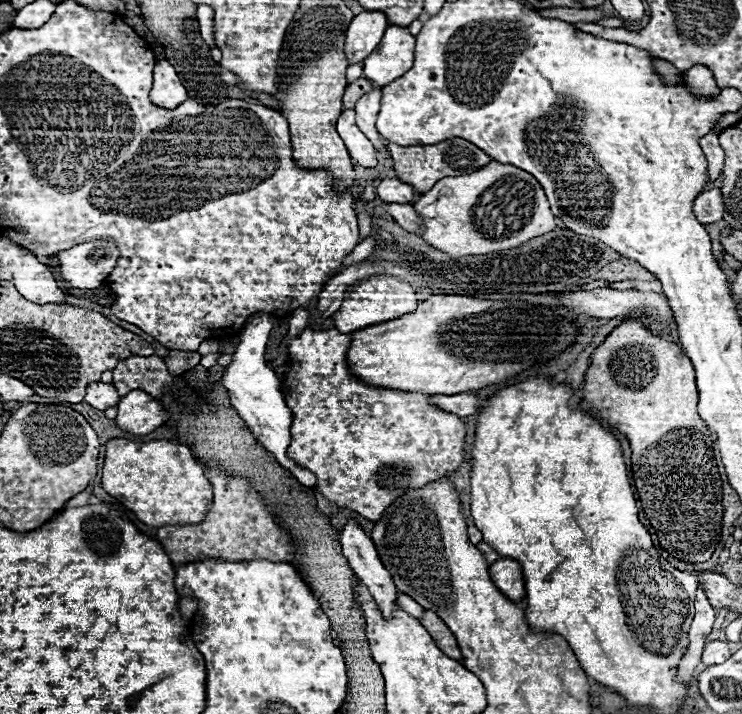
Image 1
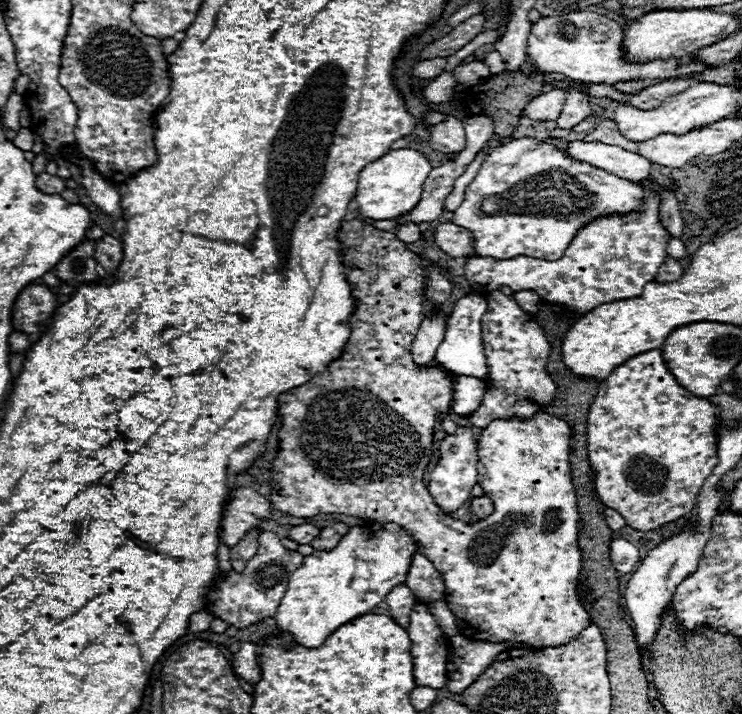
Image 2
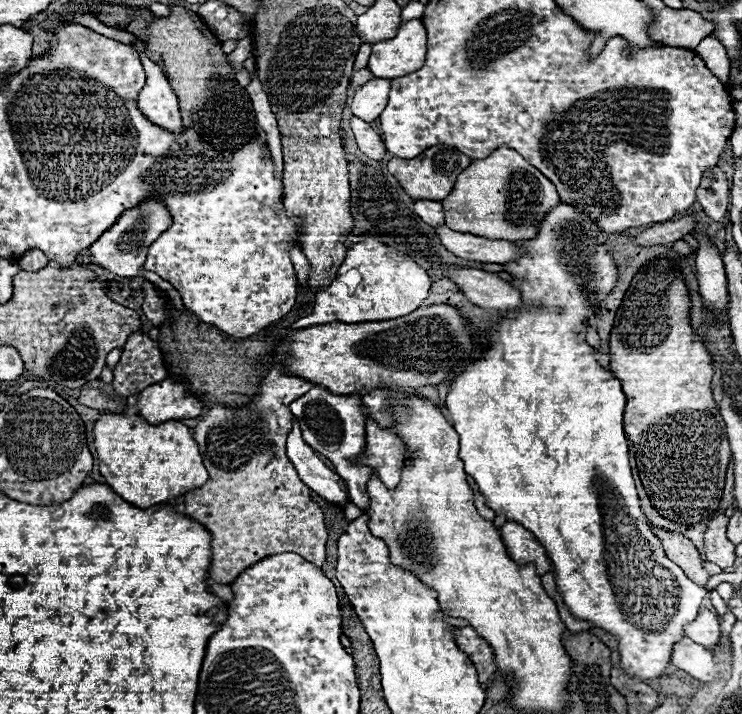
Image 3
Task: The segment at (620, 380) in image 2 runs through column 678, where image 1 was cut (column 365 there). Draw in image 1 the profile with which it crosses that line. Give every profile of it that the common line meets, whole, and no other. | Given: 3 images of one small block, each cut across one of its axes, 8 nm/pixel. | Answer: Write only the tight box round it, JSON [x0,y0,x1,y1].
[282,328,466,522]

